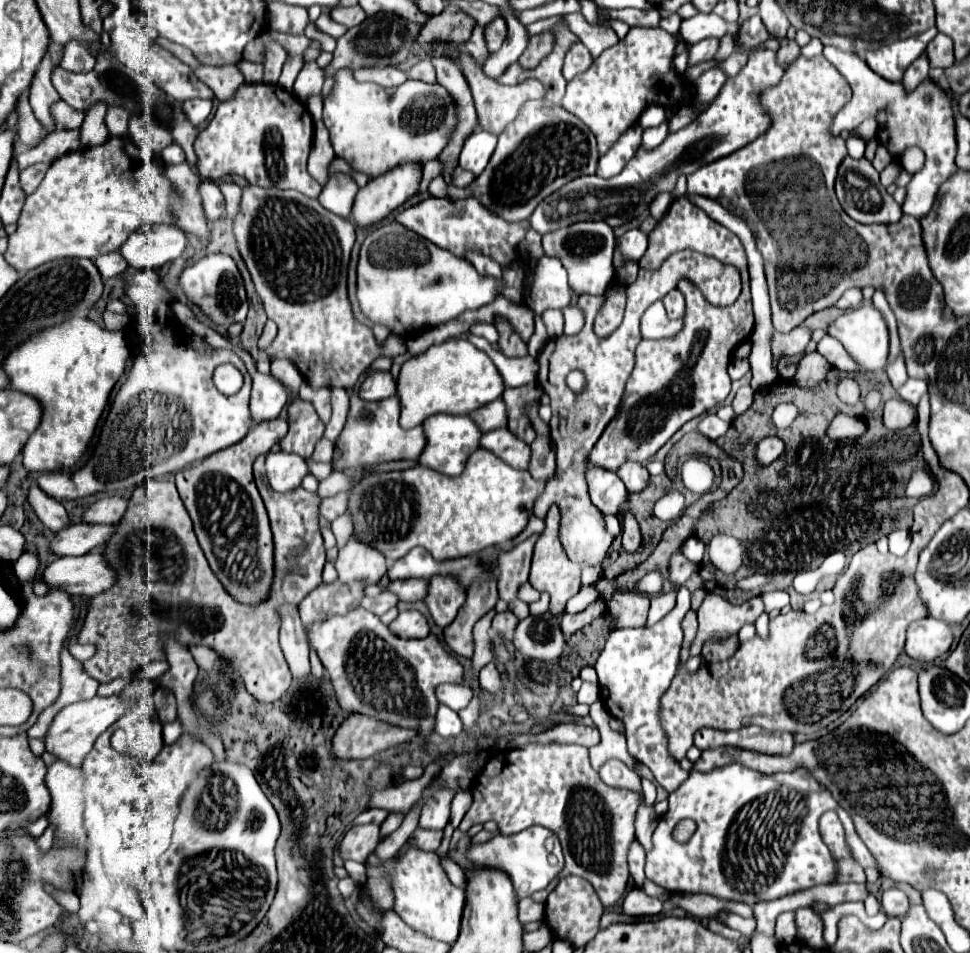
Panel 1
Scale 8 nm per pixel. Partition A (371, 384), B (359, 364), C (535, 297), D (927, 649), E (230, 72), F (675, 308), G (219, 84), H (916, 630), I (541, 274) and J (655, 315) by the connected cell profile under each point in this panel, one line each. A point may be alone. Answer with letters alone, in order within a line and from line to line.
A
B
C I
D H
E G
F
J

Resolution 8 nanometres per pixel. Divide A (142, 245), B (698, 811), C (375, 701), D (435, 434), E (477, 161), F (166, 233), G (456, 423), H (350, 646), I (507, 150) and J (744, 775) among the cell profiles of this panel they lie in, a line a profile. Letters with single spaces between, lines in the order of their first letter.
A F
B J
C H
D G
E
I

